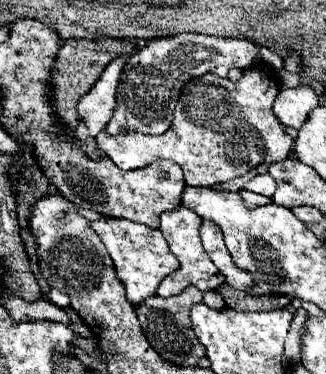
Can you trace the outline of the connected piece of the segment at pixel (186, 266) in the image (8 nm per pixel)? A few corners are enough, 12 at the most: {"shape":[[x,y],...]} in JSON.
{"shape":[[190,208],[162,212],[160,228],[180,260],[158,296],[188,286],[200,292],[226,282],[198,236],[202,218]]}

